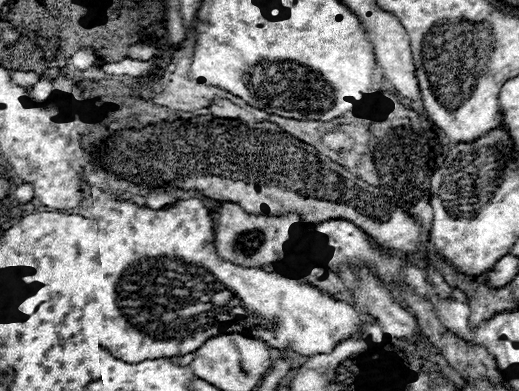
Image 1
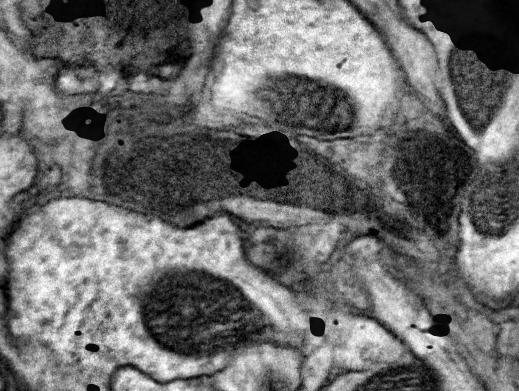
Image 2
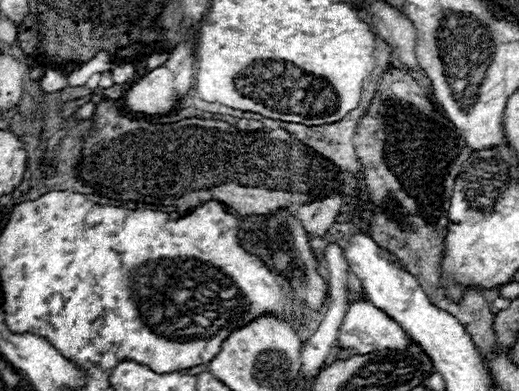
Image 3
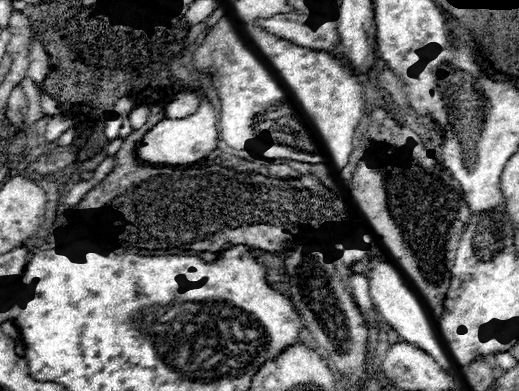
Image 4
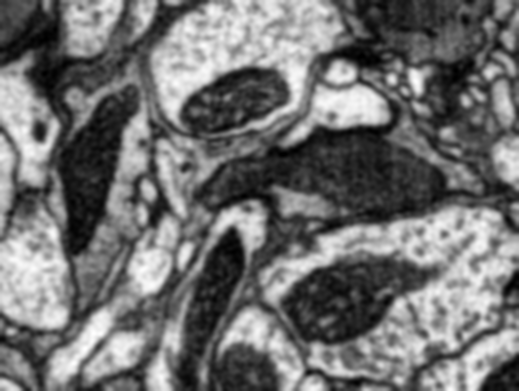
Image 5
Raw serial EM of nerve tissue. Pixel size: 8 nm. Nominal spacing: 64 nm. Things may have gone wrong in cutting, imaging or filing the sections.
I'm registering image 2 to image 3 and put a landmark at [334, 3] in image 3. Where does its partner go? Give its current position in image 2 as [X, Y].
[350, 19]

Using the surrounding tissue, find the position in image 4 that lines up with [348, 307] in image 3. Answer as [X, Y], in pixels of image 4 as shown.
[380, 346]

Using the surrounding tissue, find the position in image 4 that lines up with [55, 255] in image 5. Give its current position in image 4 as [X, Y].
[459, 290]

